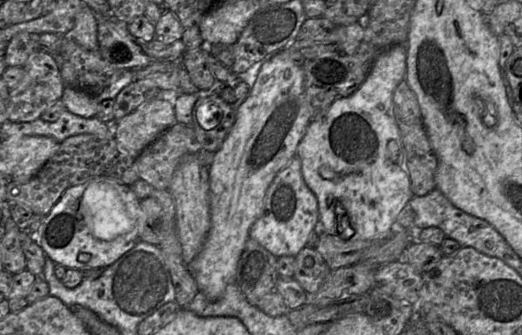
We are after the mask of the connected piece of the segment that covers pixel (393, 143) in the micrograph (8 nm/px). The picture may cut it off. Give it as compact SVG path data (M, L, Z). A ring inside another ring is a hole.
M397 45L380 50L365 81L350 96L336 100L326 113L311 120L296 151L301 161L303 179L318 201L319 229L344 240L384 240L400 212L413 198L405 167L405 151L393 112L393 93L405 80L407 50Z

